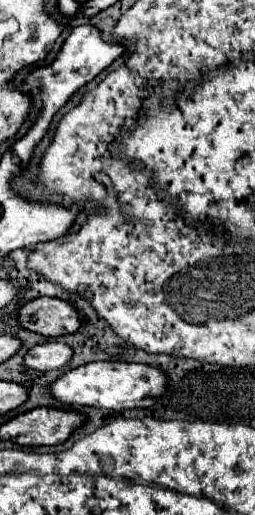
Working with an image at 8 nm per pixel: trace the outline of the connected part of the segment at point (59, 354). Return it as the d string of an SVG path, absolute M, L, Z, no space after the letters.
M44 342L30 348L24 356L24 364L32 370L54 370L68 364L72 350L62 342Z

